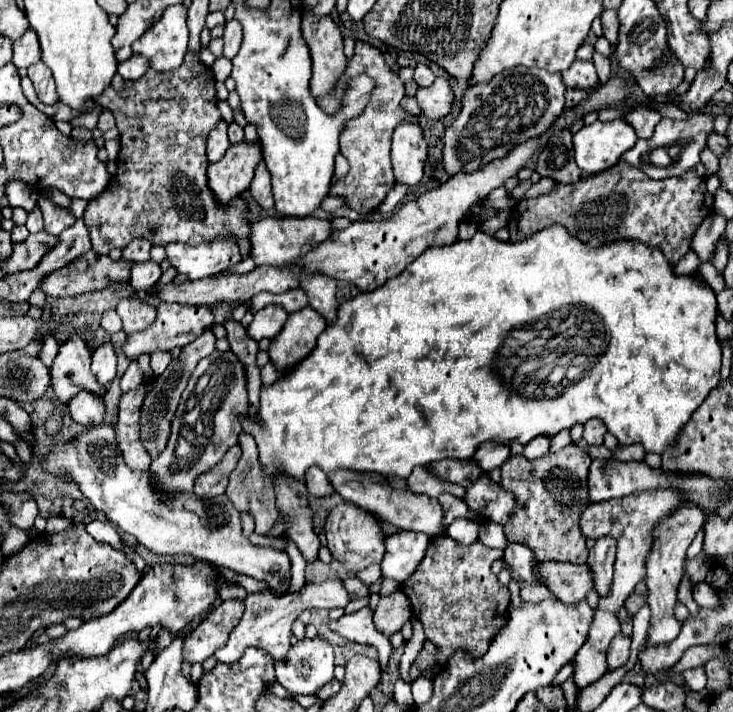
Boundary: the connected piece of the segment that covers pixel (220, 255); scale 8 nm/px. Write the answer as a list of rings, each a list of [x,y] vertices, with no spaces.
[[[233,236],[227,240],[215,238],[211,242],[201,242],[199,246],[173,242],[165,246],[165,250],[167,260],[189,280],[205,278],[205,274],[219,274],[243,260]]]

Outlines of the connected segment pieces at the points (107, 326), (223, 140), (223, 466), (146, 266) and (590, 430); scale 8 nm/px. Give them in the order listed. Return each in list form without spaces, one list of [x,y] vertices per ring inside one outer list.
[[[107,310],[107,312],[103,314],[103,318],[101,318],[101,328],[103,328],[105,332],[109,332],[109,334],[121,330],[121,318],[117,316],[115,310]]]
[[[223,120],[223,122],[217,124],[217,130],[213,130],[213,134],[209,136],[209,142],[207,142],[207,160],[209,160],[209,162],[221,160],[227,148],[229,148],[227,122]]]
[[[239,446],[229,448],[229,452],[225,454],[225,458],[219,464],[215,464],[211,470],[203,472],[201,476],[197,476],[193,492],[199,498],[203,494],[205,496],[219,496],[219,494],[223,494],[227,484],[229,484],[229,474],[235,470],[239,456],[241,456],[241,448]]]
[[[143,262],[143,264],[135,264],[133,270],[131,270],[131,278],[133,278],[133,288],[135,290],[145,290],[145,288],[151,288],[159,282],[163,270],[159,264],[155,262]]]
[[[589,420],[585,424],[585,432],[583,432],[583,442],[589,446],[599,446],[603,444],[603,436],[605,436],[605,424],[601,420]]]

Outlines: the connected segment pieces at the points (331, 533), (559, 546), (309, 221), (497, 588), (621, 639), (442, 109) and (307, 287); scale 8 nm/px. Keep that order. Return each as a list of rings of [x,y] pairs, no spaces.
[[[353,502],[337,504],[327,516],[325,530],[327,530],[327,548],[331,550],[333,558],[343,562],[351,574],[357,574],[359,570],[371,564],[379,564],[385,556],[385,534],[381,530],[377,516],[361,510]]]
[[[571,444],[555,454],[545,454],[537,460],[511,456],[501,466],[501,486],[517,500],[517,508],[503,526],[509,542],[525,544],[533,550],[537,560],[585,564],[585,538],[577,526],[579,514],[589,506],[587,500],[587,472],[591,458],[577,444]]]
[[[265,216],[251,224],[251,258],[255,264],[269,264],[269,266],[285,266],[289,262],[297,262],[303,252],[307,252],[311,246],[323,242],[331,236],[331,222],[329,220],[317,220],[311,216],[305,218],[289,218],[289,216]]]
[[[441,534],[431,540],[425,558],[417,566],[417,570],[401,584],[401,592],[409,598],[413,616],[421,620],[425,628],[427,640],[431,640],[437,646],[435,662],[439,666],[445,666],[453,652],[463,650],[471,658],[481,658],[489,650],[489,642],[497,636],[497,632],[507,624],[509,620],[509,590],[507,586],[501,586],[497,576],[491,572],[491,564],[503,556],[503,550],[493,550],[483,546],[481,542],[473,542],[469,546],[461,546],[449,536]]]
[[[617,634],[611,644],[609,644],[606,657],[608,670],[615,670],[619,666],[625,666],[631,654],[631,636],[625,634]]]
[[[437,78],[433,82],[433,86],[429,88],[419,88],[417,90],[417,102],[423,110],[423,114],[431,120],[439,120],[443,116],[447,116],[453,108],[453,88],[449,84],[449,80],[445,78]]]
[[[303,274],[301,288],[307,292],[311,308],[317,310],[327,324],[333,324],[337,318],[337,308],[339,308],[339,304],[335,302],[335,292],[337,292],[335,280],[325,276]]]

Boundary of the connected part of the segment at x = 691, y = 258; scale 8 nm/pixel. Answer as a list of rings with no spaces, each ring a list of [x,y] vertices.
[[[687,252],[687,254],[677,262],[675,272],[677,272],[677,274],[689,274],[689,272],[693,272],[699,264],[701,264],[701,262],[699,262],[699,256],[697,256],[695,252]]]

